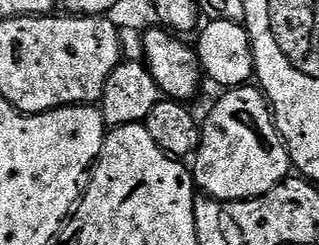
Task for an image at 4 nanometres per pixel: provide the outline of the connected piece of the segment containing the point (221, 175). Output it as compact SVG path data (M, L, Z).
M256 87L230 89L219 95L216 106L202 121L200 147L194 154L196 165L191 166L192 180L203 196L214 201L250 201L266 195L292 169L288 149L272 118L272 107Z

